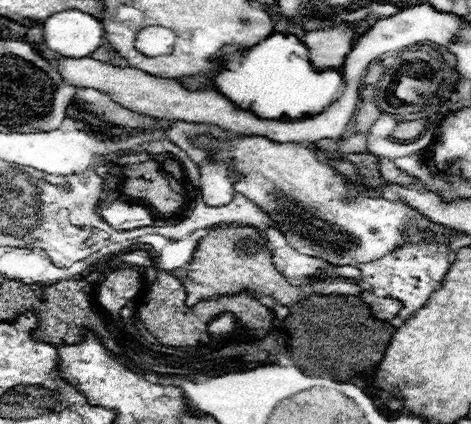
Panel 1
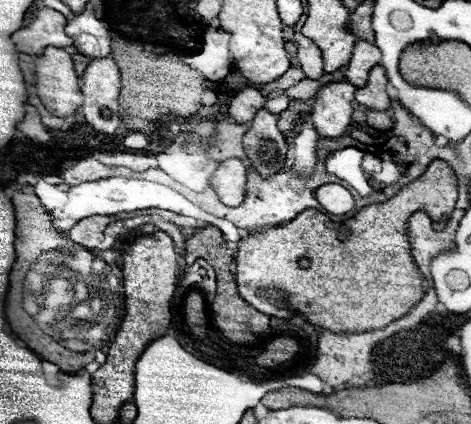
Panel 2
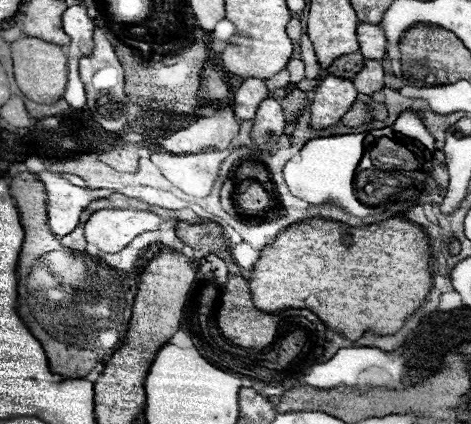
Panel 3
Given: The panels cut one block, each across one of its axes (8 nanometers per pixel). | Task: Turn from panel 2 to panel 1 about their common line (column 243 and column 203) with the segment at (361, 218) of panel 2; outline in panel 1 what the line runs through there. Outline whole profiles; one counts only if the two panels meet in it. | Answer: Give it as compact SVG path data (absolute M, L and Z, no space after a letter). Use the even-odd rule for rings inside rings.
M222 226L222 228L210 230L200 240L200 246L196 246L196 250L194 250L194 258L184 276L184 286L188 292L188 296L186 296L188 306L194 306L204 298L212 298L212 296L220 296L220 294L236 294L240 290L248 290L252 294L270 296L284 306L292 306L294 302L304 300L308 294L360 296L364 302L370 304L372 312L380 320L392 320L402 310L402 302L398 302L396 298L380 298L372 290L364 290L360 284L350 282L346 278L338 278L338 276L322 274L312 284L302 284L302 286L288 284L288 280L276 270L276 266L272 262L272 254L266 248L266 240L260 236L260 232L256 228L246 228L246 226Z

